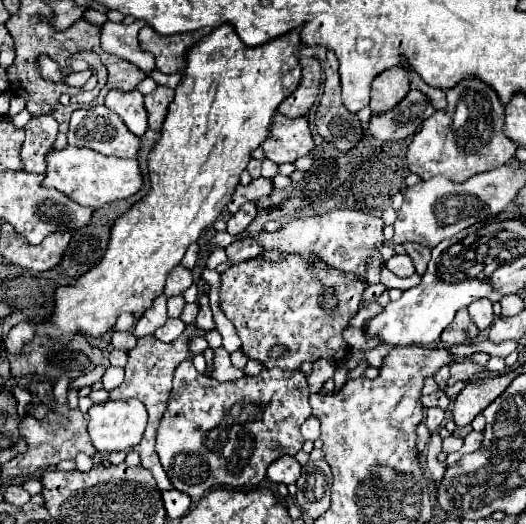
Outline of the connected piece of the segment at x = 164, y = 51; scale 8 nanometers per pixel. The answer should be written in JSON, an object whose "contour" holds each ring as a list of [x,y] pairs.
{"contour":[[[144,26],[140,30],[140,46],[146,52],[152,52],[156,56],[156,66],[164,74],[174,74],[174,72],[184,72],[186,68],[186,54],[188,50],[208,36],[212,30],[202,28],[196,32],[188,34],[174,34],[174,36],[160,36],[154,32],[150,26]]]}

